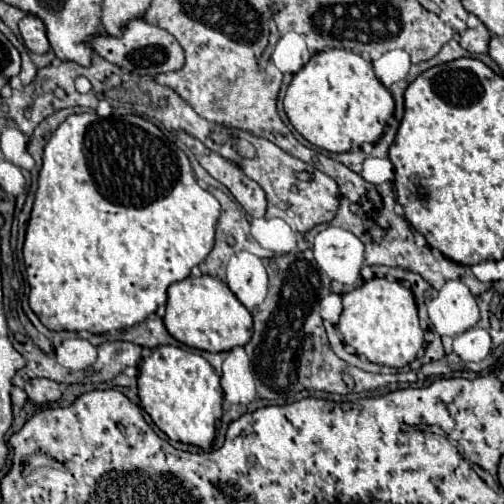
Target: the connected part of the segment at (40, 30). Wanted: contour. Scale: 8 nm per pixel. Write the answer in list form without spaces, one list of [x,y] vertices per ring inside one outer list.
[[[25,16],[21,22],[19,22],[19,32],[21,32],[21,38],[25,42],[25,46],[35,52],[35,54],[45,54],[49,52],[49,40],[47,40],[47,28],[43,24],[41,18],[37,16]]]

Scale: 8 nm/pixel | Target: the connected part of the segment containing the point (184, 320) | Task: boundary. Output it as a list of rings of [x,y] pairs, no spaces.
[[[213,276],[185,278],[169,286],[167,314],[163,316],[165,328],[171,336],[191,348],[207,352],[227,352],[235,346],[245,346],[253,332],[251,312],[237,300],[229,286]]]

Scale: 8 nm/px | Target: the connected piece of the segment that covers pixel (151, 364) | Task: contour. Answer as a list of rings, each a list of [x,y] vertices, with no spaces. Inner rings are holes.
[[[159,346],[151,350],[151,356],[145,358],[139,366],[139,400],[141,408],[153,418],[155,426],[165,432],[171,440],[191,444],[207,450],[215,438],[215,422],[221,420],[221,402],[223,388],[213,366],[201,356],[199,351],[183,350],[177,346]]]

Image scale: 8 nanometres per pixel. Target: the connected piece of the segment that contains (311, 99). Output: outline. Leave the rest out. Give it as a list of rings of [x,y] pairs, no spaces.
[[[351,50],[315,54],[293,76],[283,104],[293,128],[313,146],[329,152],[349,152],[367,142],[375,144],[395,112],[395,100],[375,76],[373,64]]]

